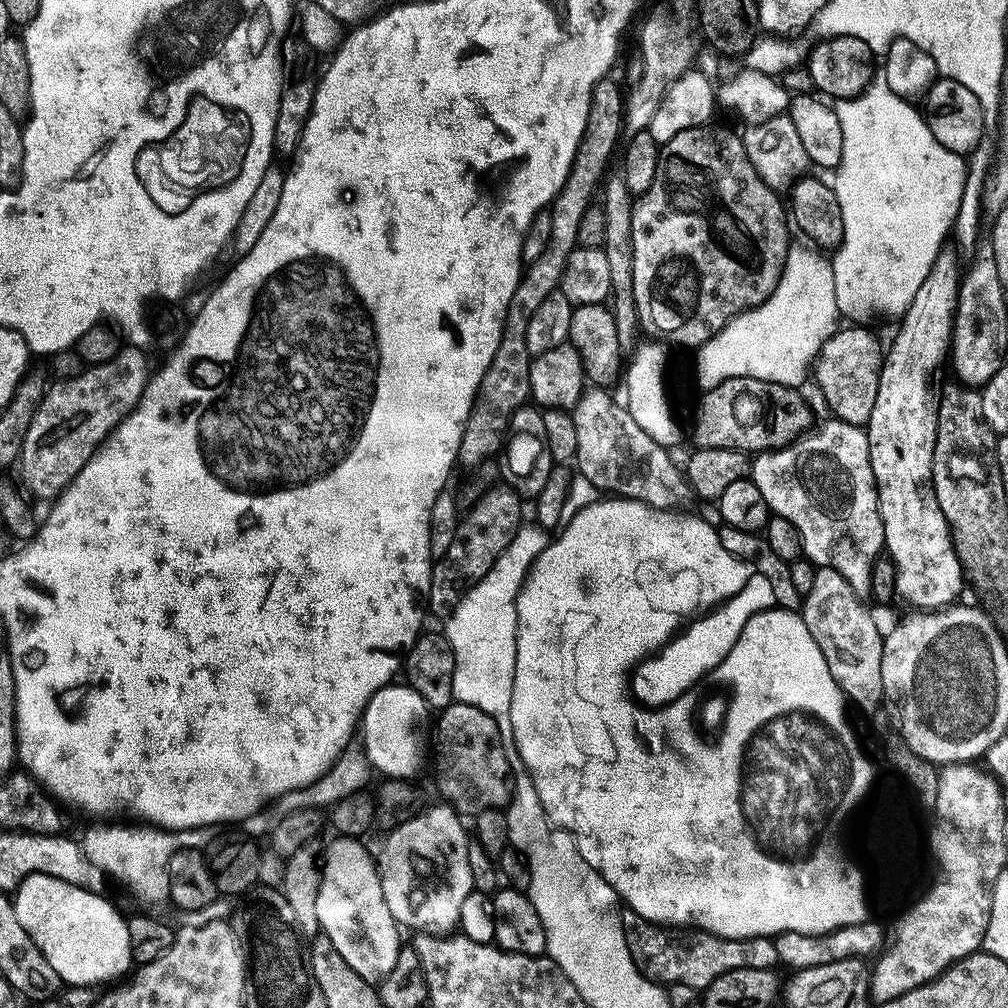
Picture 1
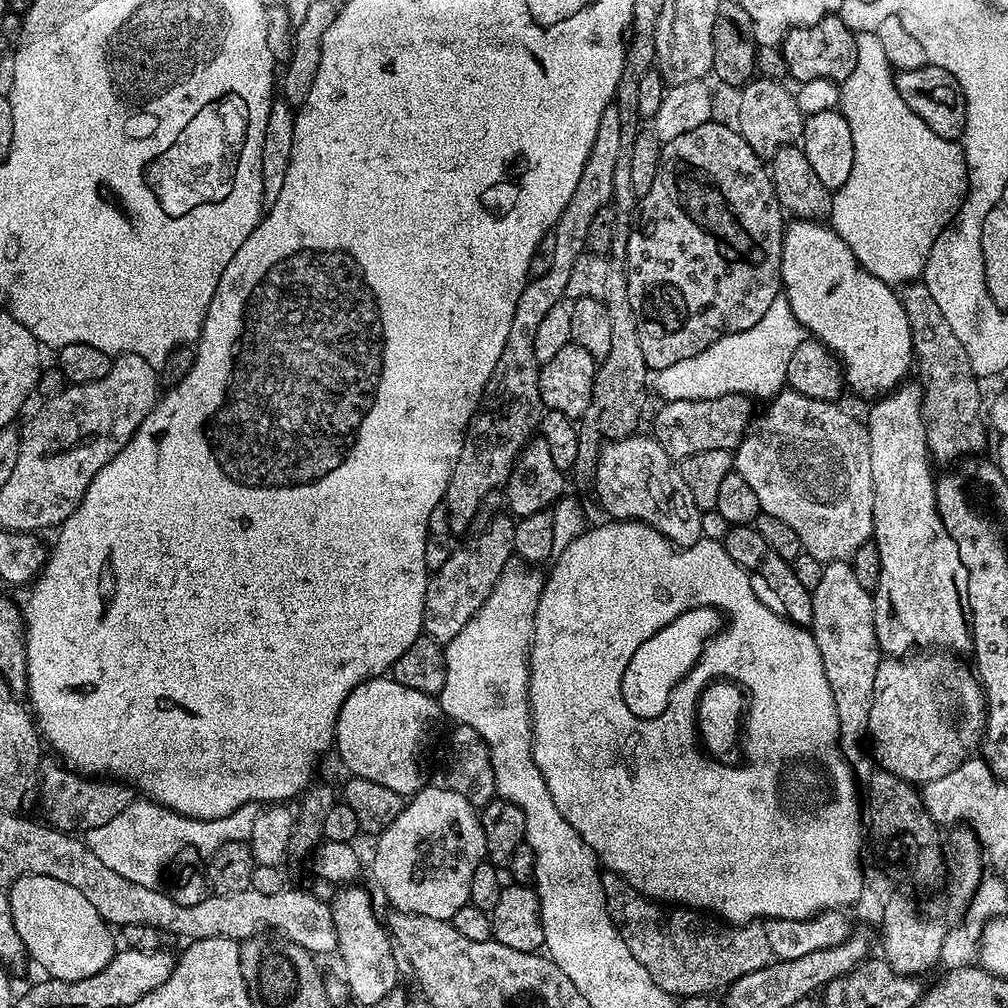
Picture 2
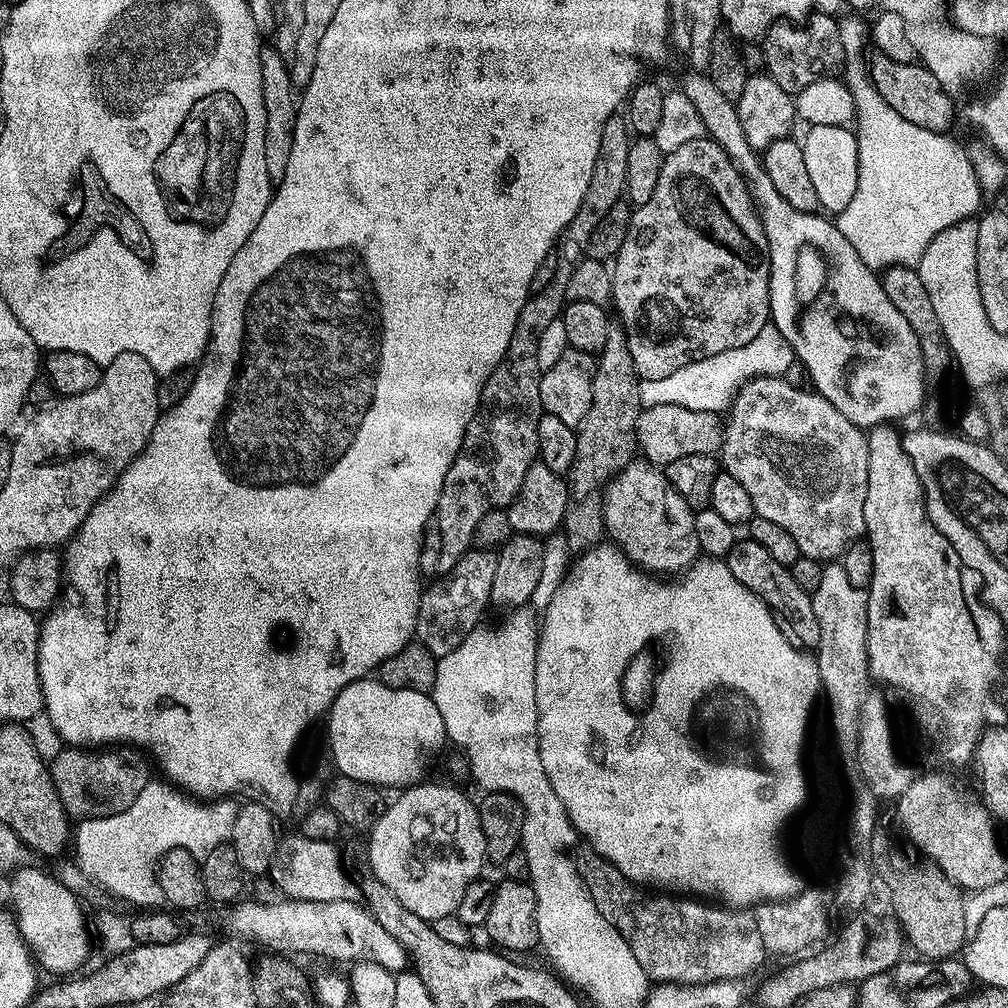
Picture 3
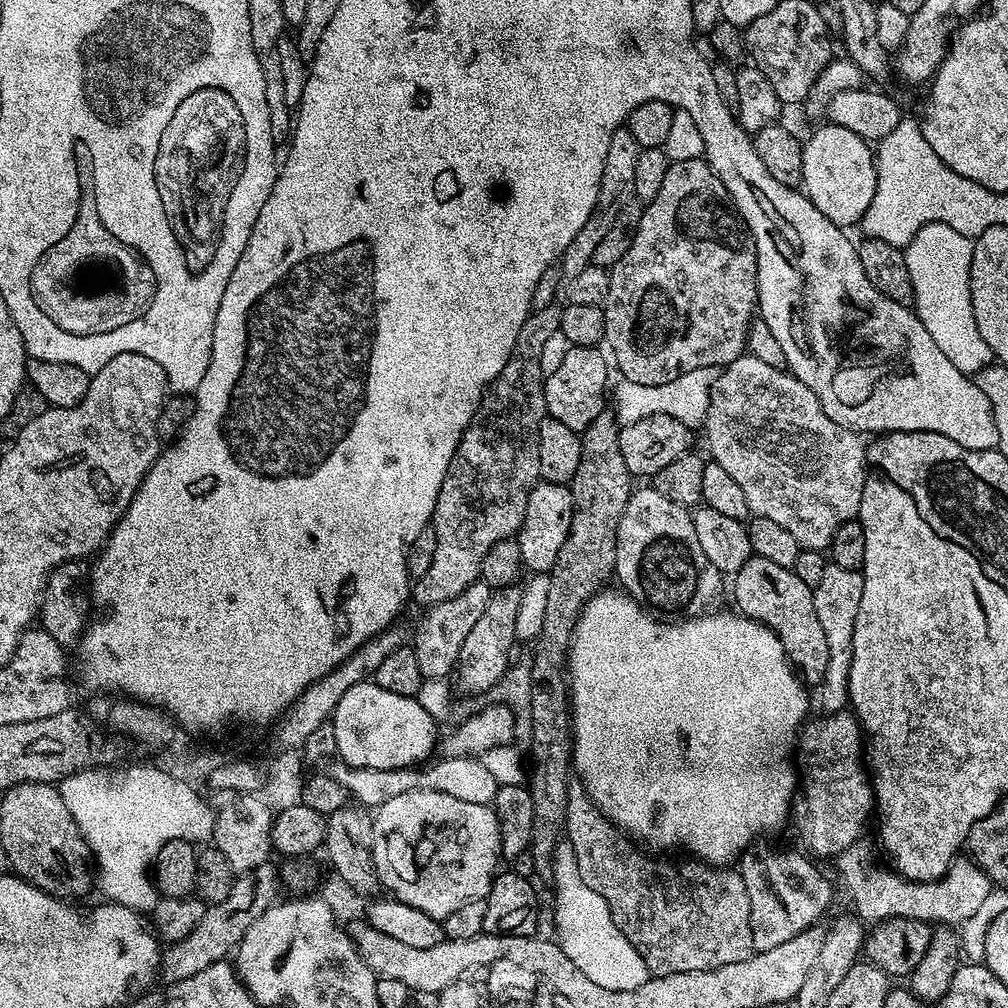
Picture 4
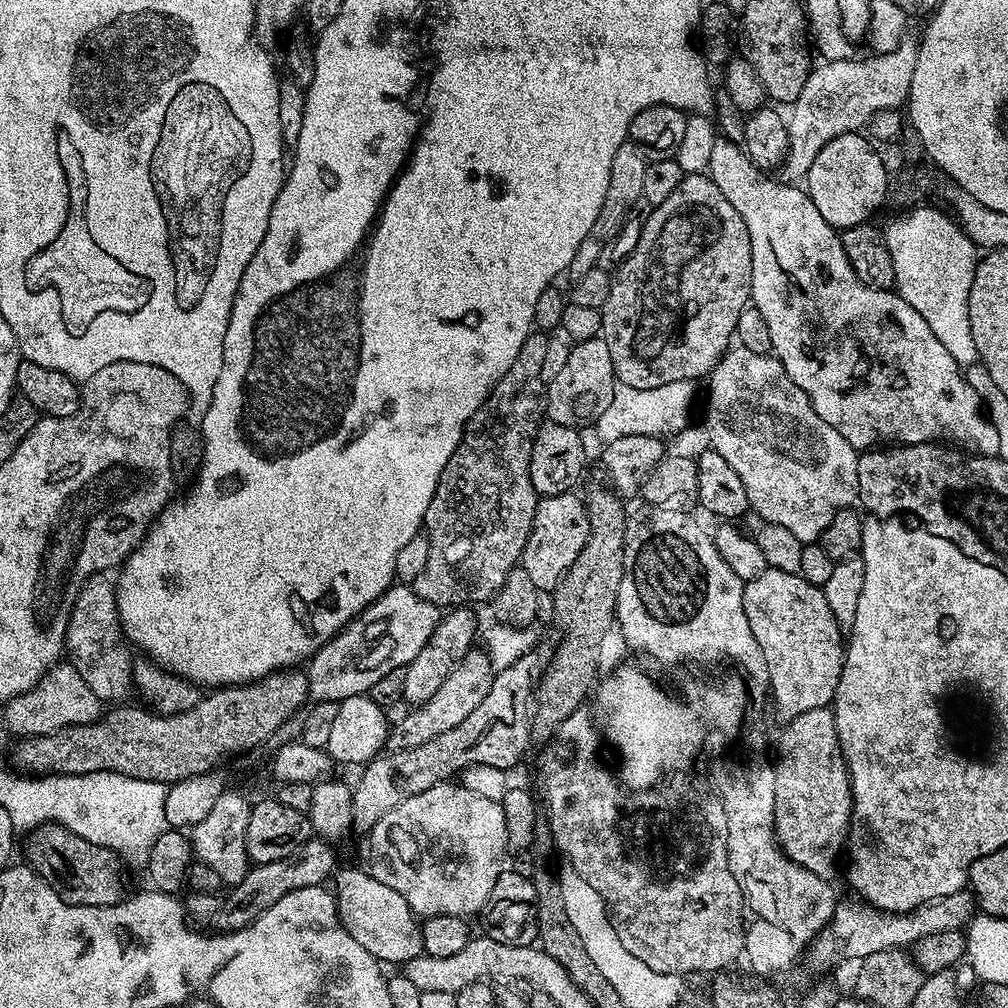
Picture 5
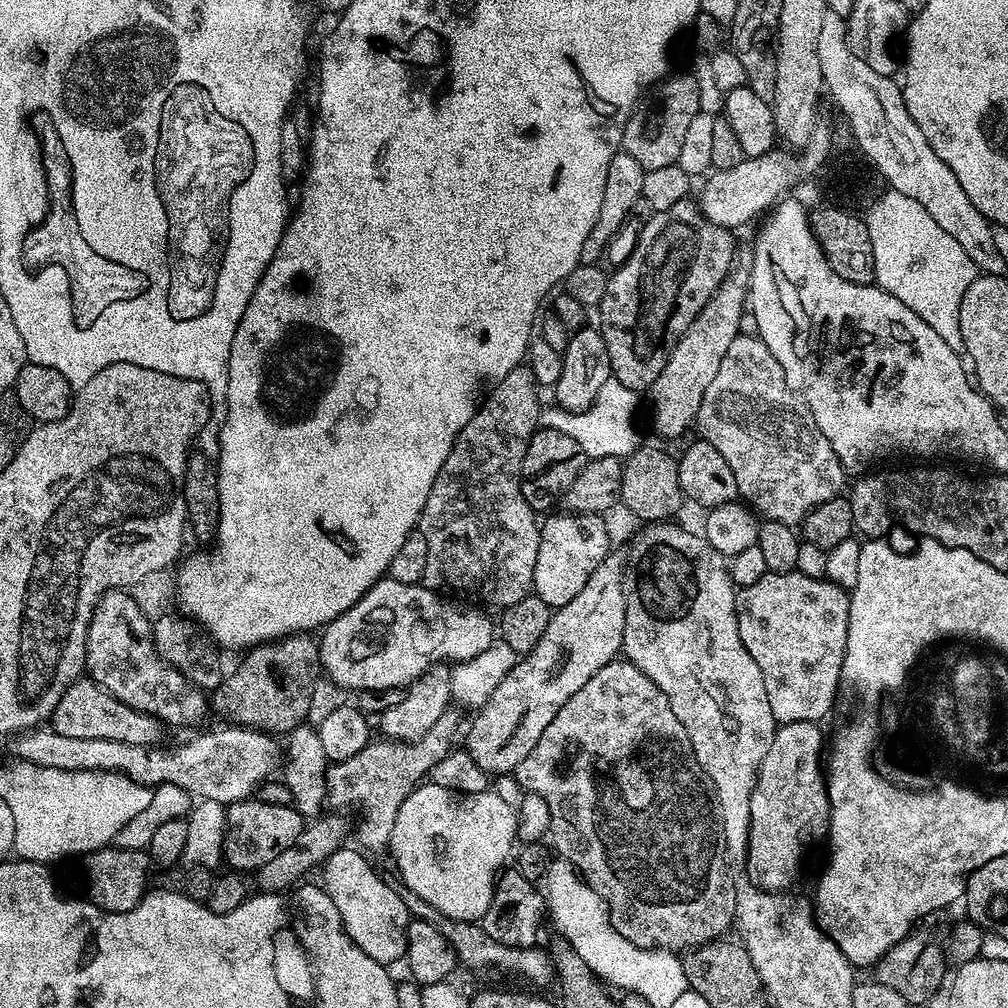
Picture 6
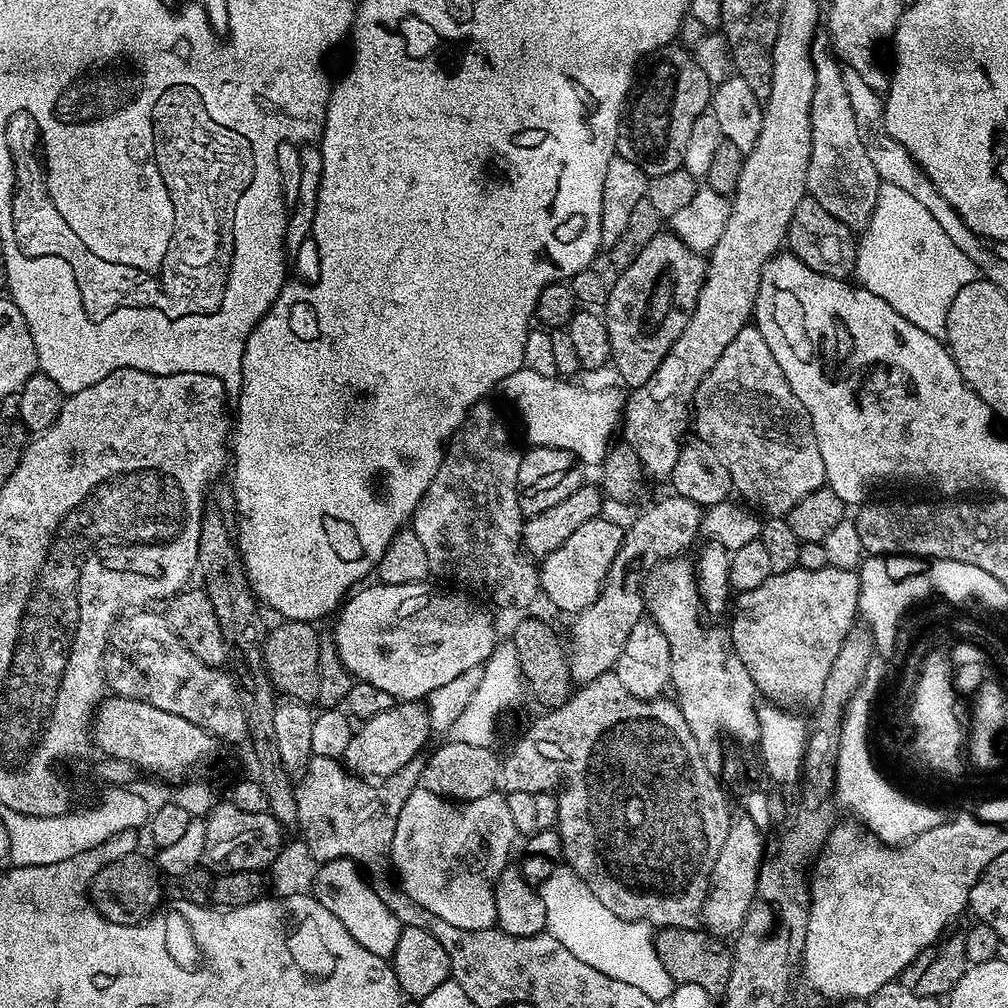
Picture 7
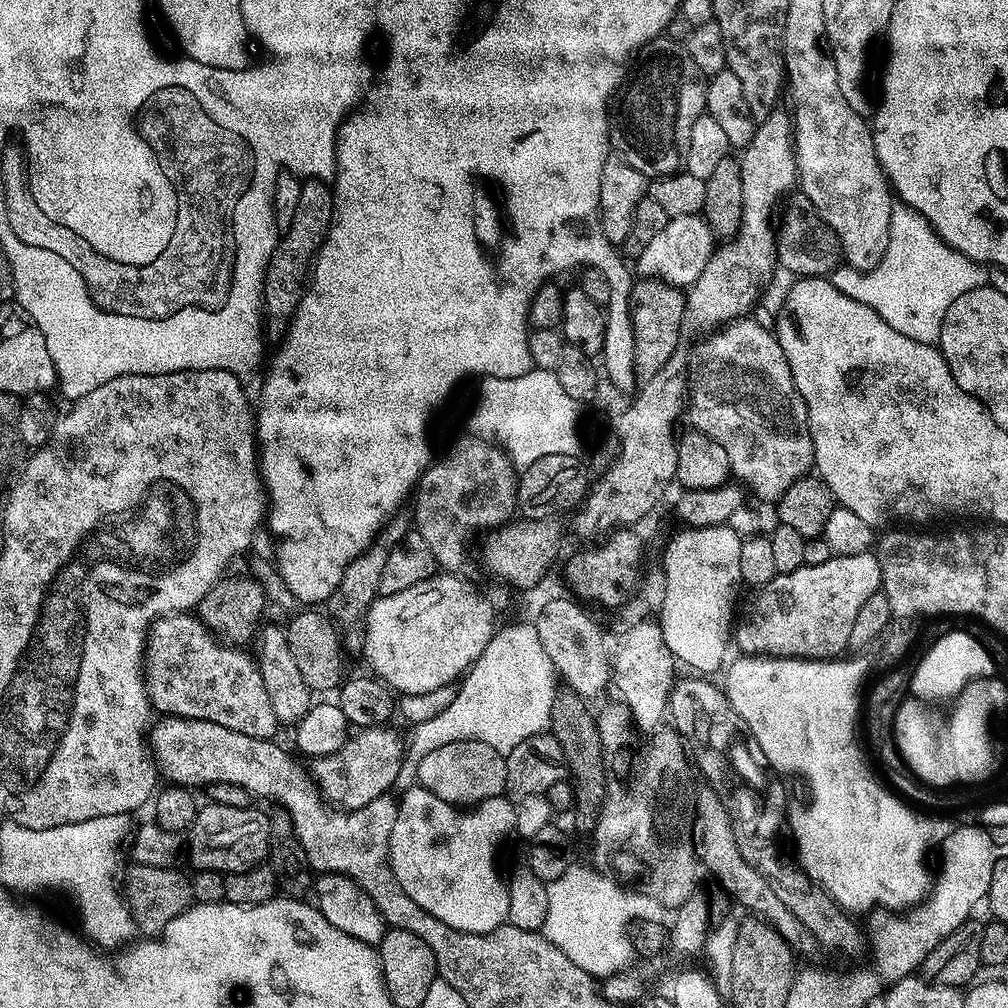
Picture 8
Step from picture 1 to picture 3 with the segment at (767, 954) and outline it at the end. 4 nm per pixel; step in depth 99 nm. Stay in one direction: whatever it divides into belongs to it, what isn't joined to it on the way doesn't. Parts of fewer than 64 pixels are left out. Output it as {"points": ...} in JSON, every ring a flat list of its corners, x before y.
{"points":[[593,850,579,853,576,869,580,872,582,882,594,906,598,906,598,914,602,914,606,922,610,922,619,930,630,950,634,950,634,958,638,958,638,966,642,966,649,981,662,984,702,984,724,979,743,979,749,977,748,974,766,959,762,934,758,934,755,911,731,906,715,908,712,905,715,903,705,902,700,898,657,894,647,887,628,880,626,874,622,874,622,870,618,870,609,860,603,860,599,853]]}

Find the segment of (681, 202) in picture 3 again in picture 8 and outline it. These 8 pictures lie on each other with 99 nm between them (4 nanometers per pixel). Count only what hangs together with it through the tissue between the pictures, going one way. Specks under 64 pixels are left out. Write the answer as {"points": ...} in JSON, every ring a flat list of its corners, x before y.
{"points":[[640,278,631,285,628,314,632,317,634,334,634,374,637,381,654,378,658,370,681,347,680,332,684,328,685,293,663,278]]}

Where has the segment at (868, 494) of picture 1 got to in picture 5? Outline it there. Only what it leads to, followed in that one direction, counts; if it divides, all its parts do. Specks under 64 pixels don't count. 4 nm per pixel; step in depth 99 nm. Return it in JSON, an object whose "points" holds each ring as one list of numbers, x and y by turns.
{"points":[[729,347,706,380,708,409,704,412,704,424,708,427,711,451,722,454,738,478,742,478,748,507,760,515,763,523,790,530,803,545,817,543,834,514,857,503,858,449,850,446,830,422,818,418,818,410,814,410,810,398,786,374,775,355,736,347]]}

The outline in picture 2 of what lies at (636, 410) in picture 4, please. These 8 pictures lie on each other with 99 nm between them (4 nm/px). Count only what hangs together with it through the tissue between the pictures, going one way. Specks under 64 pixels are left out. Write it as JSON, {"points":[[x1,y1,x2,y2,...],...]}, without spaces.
{"points":[[778,298,762,314,762,322,750,326,750,330,721,336,718,342,714,342,706,350,694,354,694,358,686,358,682,362,674,362,674,366,666,366,659,369,651,377,650,388,657,392,661,401,669,400,713,400,719,396,731,396,737,392,768,392,775,394,781,391,785,383,787,367,790,364,792,352,802,341,802,329,790,310,787,299]]}

